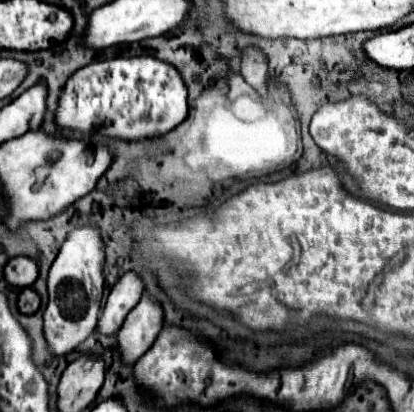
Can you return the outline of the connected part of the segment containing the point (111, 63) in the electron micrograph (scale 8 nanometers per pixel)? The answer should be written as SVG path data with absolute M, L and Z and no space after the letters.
M142 55L94 61L70 75L58 99L56 123L82 135L98 133L122 141L142 141L172 131L186 115L186 85L180 73L160 59Z

